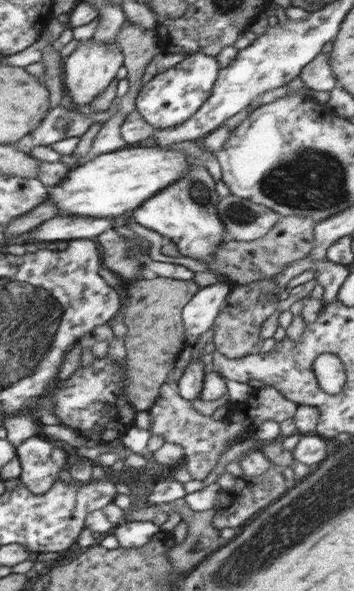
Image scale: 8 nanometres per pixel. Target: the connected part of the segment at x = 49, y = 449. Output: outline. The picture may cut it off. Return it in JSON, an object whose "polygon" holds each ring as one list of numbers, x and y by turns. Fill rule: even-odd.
{"polygon":[[41,435,28,438,17,448,17,453,23,469,20,481,34,494,48,492,68,464,68,452]]}

